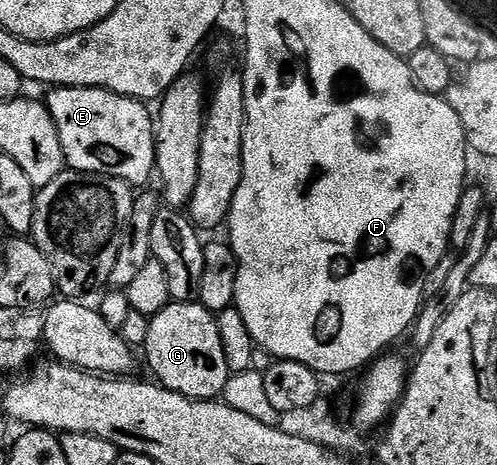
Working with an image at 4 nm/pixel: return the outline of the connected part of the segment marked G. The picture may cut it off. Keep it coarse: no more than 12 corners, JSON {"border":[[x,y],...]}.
{"border":[[171,302],[144,351],[163,388],[218,400],[232,375],[215,313]]}

